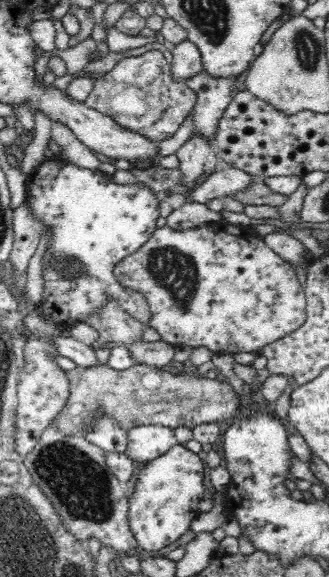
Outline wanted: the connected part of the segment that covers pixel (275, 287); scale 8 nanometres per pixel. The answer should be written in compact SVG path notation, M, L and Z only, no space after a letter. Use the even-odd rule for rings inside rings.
M222 219L218 223L212 222L212 224L204 224L204 226L198 226L198 228L186 228L186 230L172 230L167 225L162 226L162 228L157 227L152 232L152 236L148 237L148 240L138 250L134 250L132 254L128 254L126 258L122 258L116 264L114 271L115 278L123 286L140 292L146 298L146 301L149 302L151 315L142 324L144 328L148 326L148 328L156 330L158 336L160 336L159 341L170 344L173 347L191 346L193 349L196 349L200 346L206 346L214 354L225 353L228 355L240 354L240 352L258 353L259 350L263 350L268 344L272 344L272 342L276 342L276 340L280 340L280 338L284 338L284 336L288 336L291 332L298 330L307 317L306 294L302 284L300 284L300 280L298 280L298 276L296 276L295 266L268 247L263 237L258 236L255 230L244 226L234 226L234 224L228 224L228 222L224 222Z

